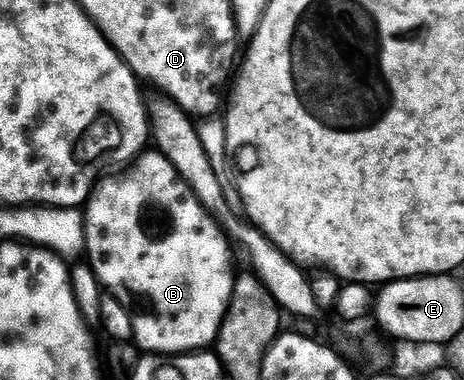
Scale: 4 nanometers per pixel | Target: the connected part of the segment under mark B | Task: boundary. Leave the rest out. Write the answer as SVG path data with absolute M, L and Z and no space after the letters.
M158 151L144 152L135 158L130 167L124 168L114 175L104 176L96 184L91 195L91 200L85 206L85 224L87 227L86 260L89 262L93 272L97 275L97 279L104 290L110 296L119 300L125 308L131 310L131 318L133 319L133 327L135 328L133 340L139 346L140 350L146 351L151 355L182 355L206 350L218 342L219 328L223 322L223 317L227 314L227 308L231 302L237 276L237 269L231 266L231 249L233 250L233 245L227 234L224 233L219 221L199 201L194 190L187 185L185 179L180 175L177 167L163 153Z

